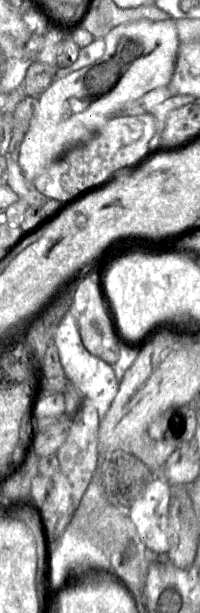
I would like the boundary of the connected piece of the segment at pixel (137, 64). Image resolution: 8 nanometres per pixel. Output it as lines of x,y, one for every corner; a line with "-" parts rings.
168,18
166,20
161,20
161,21
142,20
142,21
136,21
136,22
131,22
131,23
124,23
124,24
121,24
112,28
105,35
103,40
105,41
105,50
104,50
103,55
99,59
81,68
80,70
70,73
66,77
54,79
52,84
38,98
39,99
38,107
31,119
28,130
25,133
24,139
20,146
19,155
18,155
18,163
25,177
28,180
32,181
37,175
43,172
45,168
47,168
54,160
56,160
69,148
74,147
80,143
83,143
91,139
93,136
95,136
105,126
105,124
109,121
109,119
113,117
129,117
129,116
116,116
119,110
122,109
124,104
130,101
139,99
143,95
145,95
146,93
154,89
157,89
160,87
166,87
171,81
173,73
174,73
175,65
176,65
178,48
180,45
180,39
179,39
177,28
176,28
176,22
172,18

